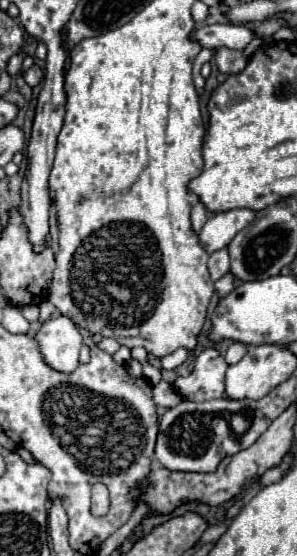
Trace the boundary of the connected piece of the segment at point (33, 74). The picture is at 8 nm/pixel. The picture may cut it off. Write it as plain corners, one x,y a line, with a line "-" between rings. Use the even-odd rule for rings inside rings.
36,64
24,74
24,80
26,80
28,86
38,86
38,84
42,82
42,78
44,78
44,72
42,72
40,66
36,66

